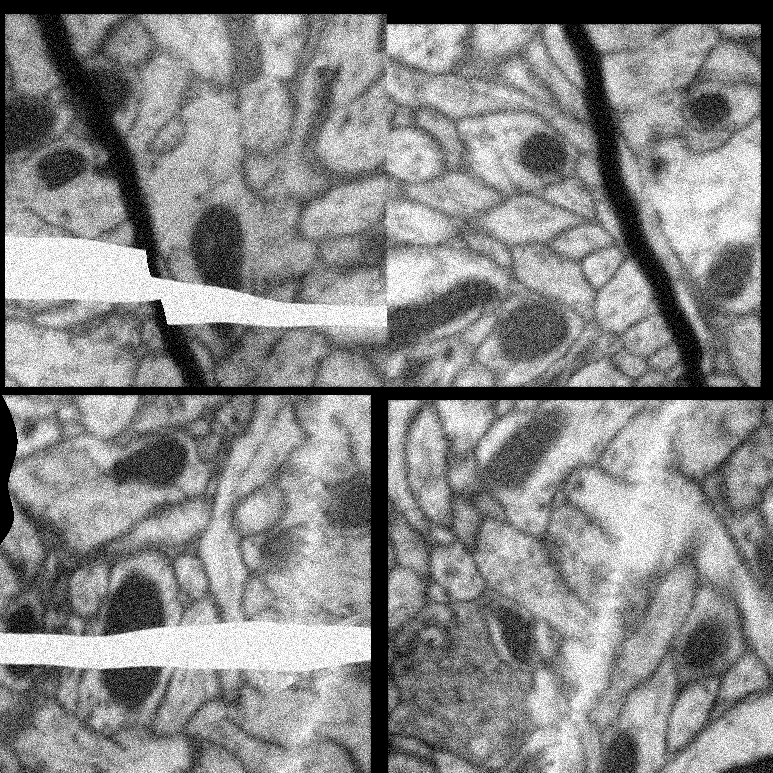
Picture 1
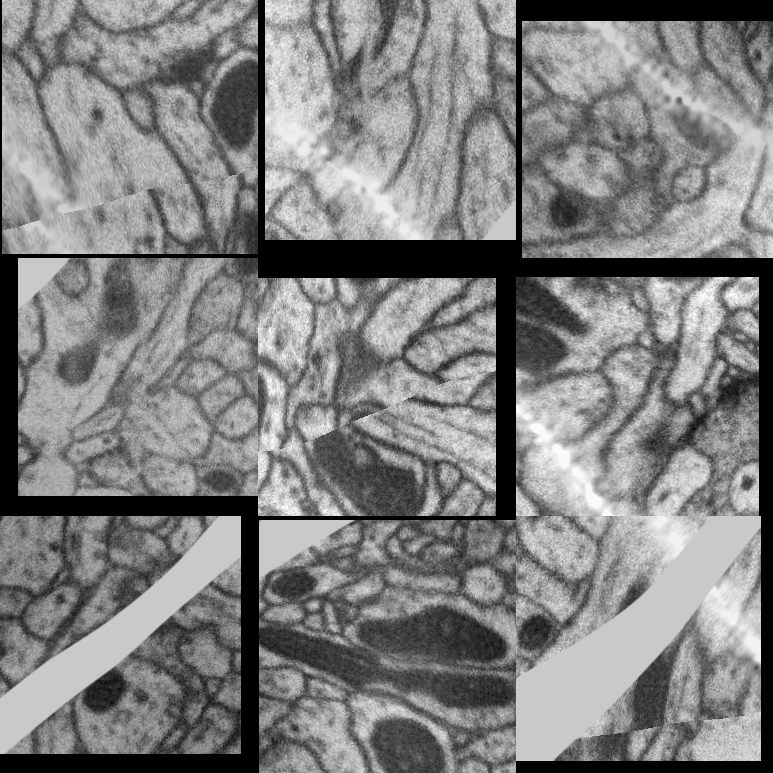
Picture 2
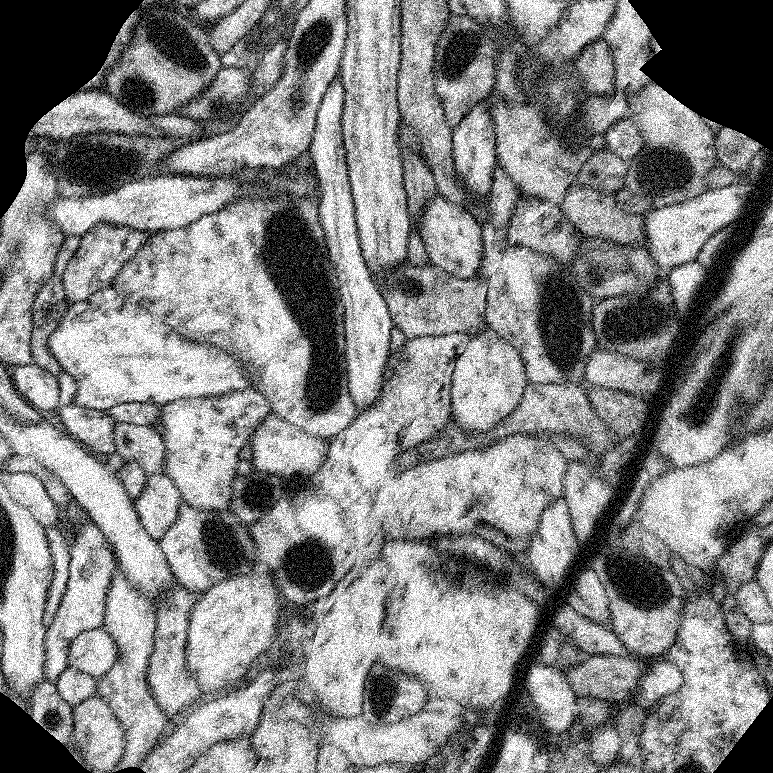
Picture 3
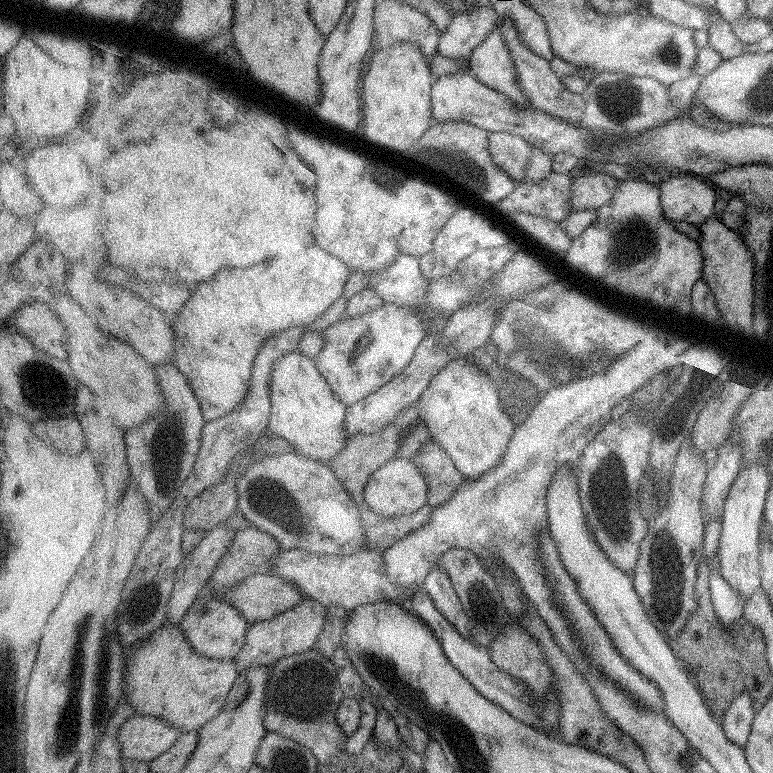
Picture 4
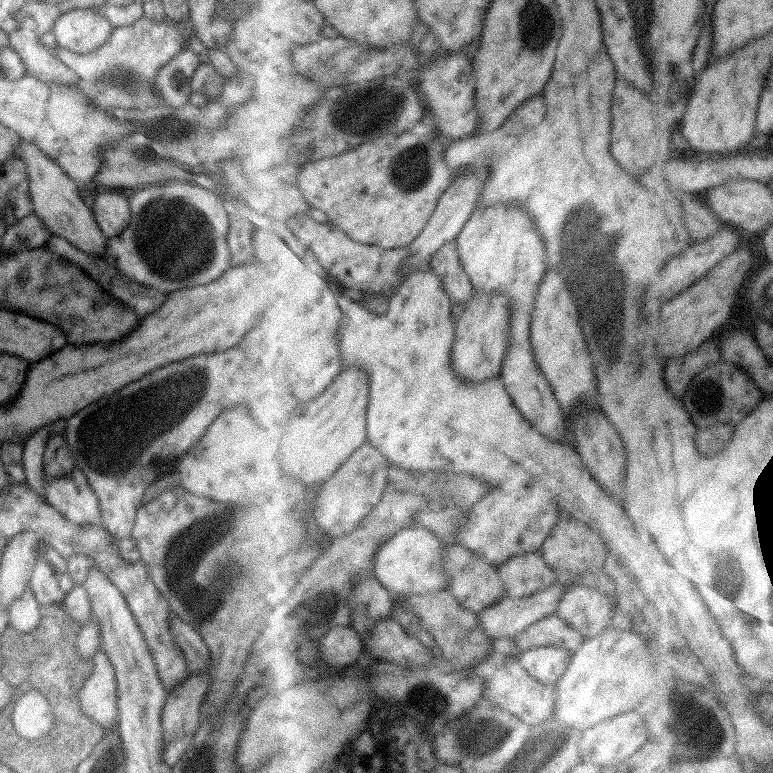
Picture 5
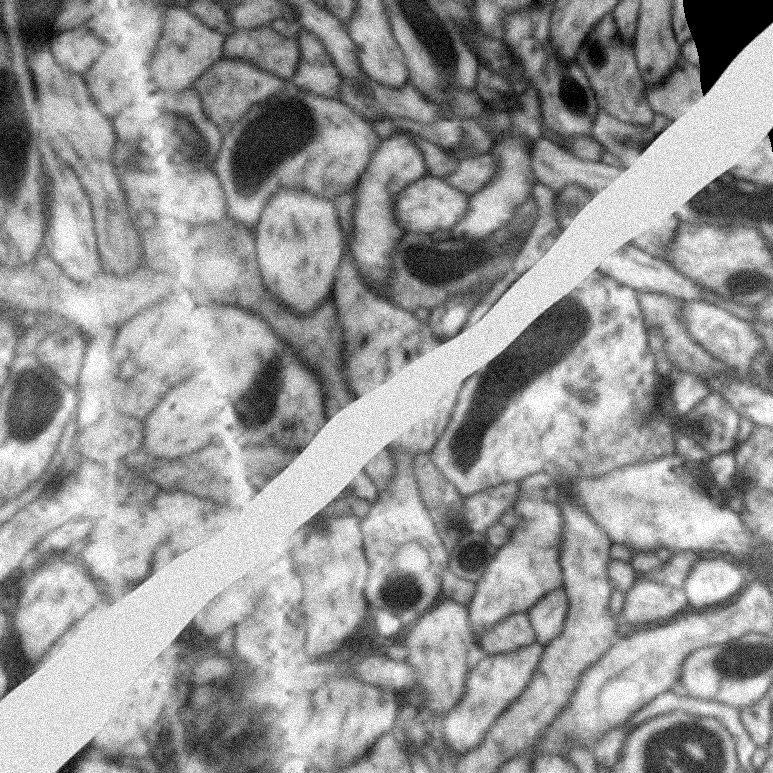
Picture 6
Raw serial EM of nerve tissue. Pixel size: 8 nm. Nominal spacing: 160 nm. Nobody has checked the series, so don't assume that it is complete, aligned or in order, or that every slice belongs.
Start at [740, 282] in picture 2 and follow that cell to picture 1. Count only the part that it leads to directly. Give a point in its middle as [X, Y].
[515, 566]

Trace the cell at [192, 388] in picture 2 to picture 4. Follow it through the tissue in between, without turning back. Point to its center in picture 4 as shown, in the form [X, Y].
[193, 572]

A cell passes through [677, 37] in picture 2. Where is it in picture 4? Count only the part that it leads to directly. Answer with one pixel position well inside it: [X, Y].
[442, 479]

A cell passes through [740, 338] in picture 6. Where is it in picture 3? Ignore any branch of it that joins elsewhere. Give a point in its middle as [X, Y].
[282, 125]

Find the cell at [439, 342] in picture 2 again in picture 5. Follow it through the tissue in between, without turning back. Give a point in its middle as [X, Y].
[38, 283]

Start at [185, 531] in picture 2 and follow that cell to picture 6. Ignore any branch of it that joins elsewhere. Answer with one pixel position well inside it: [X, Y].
[553, 772]

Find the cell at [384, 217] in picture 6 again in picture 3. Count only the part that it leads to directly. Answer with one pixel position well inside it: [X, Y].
[476, 160]

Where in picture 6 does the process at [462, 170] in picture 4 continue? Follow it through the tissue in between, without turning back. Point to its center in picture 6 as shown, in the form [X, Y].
[514, 631]

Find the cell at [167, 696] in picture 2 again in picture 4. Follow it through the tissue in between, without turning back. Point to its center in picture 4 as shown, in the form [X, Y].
[408, 196]

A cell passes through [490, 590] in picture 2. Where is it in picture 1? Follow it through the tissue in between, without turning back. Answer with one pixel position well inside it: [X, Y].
[106, 408]

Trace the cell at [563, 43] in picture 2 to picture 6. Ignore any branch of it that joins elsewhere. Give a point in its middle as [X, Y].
[431, 204]

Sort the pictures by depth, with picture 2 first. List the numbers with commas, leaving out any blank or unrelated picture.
2, 5, 1, 4, 3, 6

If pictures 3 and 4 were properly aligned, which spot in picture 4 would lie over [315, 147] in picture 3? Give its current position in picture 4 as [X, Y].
[569, 460]

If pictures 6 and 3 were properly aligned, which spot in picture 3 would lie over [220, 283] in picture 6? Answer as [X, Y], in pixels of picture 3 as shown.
[555, 419]

